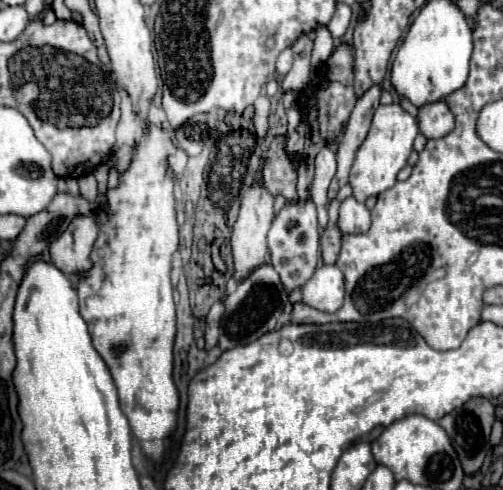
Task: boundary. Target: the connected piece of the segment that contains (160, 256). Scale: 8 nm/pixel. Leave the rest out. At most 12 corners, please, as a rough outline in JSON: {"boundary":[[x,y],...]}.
{"boundary":[[148,125],[80,313],[142,453],[176,429],[172,135]]}

